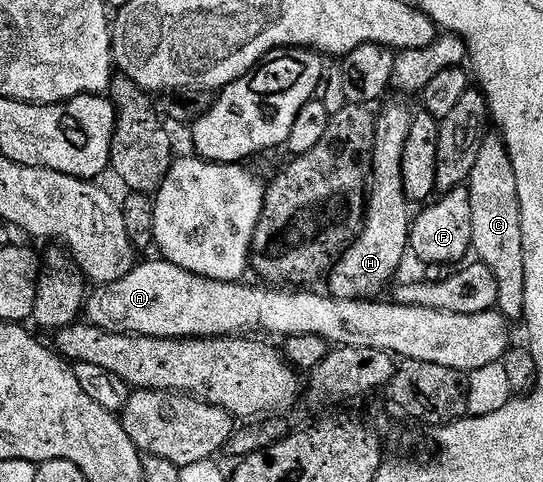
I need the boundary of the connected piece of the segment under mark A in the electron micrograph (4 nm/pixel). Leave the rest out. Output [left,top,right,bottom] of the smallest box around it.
[86,258,510,374]

